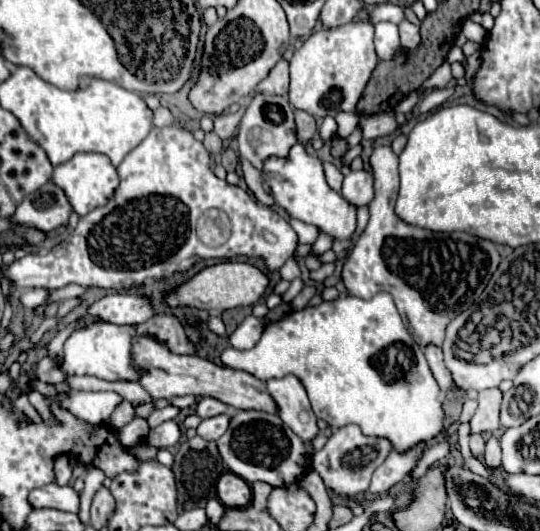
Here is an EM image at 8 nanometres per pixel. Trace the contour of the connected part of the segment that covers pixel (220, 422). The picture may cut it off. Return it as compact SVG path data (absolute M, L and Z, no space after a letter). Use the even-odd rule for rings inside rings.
M229 414L205 418L197 426L197 436L205 438L205 440L219 440L221 434L227 430L227 426L229 426Z

